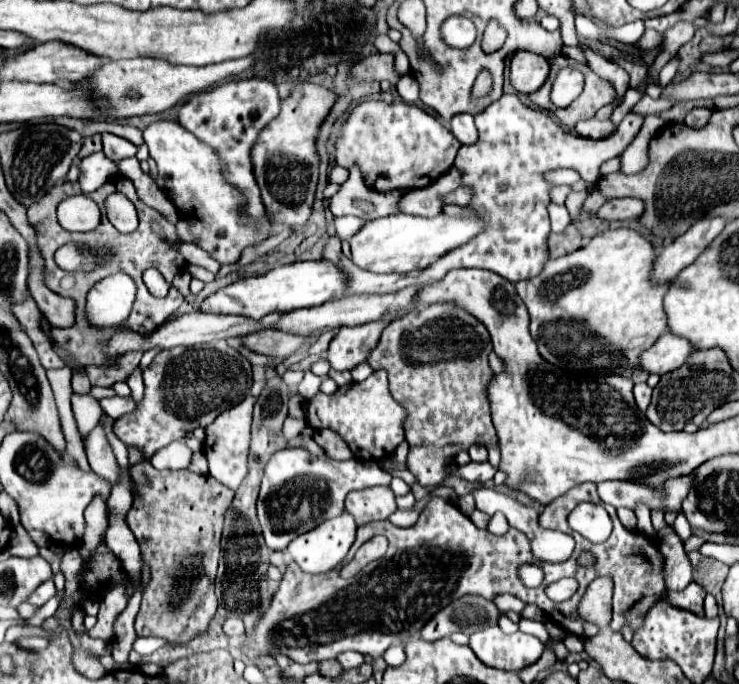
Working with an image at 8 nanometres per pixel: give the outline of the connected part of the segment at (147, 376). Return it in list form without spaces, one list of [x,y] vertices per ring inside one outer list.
[[[229,342],[177,346],[159,352],[143,370],[145,394],[133,412],[117,418],[113,432],[127,448],[137,448],[149,460],[161,446],[183,438],[197,426],[211,424],[223,410],[241,402],[251,388],[251,364]]]

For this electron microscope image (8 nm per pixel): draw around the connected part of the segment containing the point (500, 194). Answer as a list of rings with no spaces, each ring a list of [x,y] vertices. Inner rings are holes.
[[[503,94],[497,102],[489,104],[483,114],[475,116],[475,126],[479,130],[479,142],[473,146],[461,146],[459,158],[455,160],[455,166],[463,170],[463,184],[473,188],[473,200],[467,208],[459,208],[453,204],[447,204],[443,210],[445,214],[455,216],[483,216],[487,220],[487,230],[479,234],[479,238],[473,238],[467,242],[467,246],[461,246],[459,250],[451,250],[445,258],[431,264],[425,270],[411,272],[411,274],[373,274],[367,270],[359,270],[349,258],[343,256],[341,241],[337,236],[329,238],[323,246],[323,256],[337,262],[345,274],[349,276],[349,292],[357,294],[389,294],[397,292],[409,284],[427,282],[431,278],[443,278],[449,270],[457,268],[483,268],[491,270],[513,284],[519,280],[535,278],[543,272],[545,262],[549,260],[549,218],[547,218],[547,202],[549,202],[549,190],[551,184],[543,180],[543,172],[557,170],[557,168],[571,168],[576,170],[582,180],[587,184],[595,184],[599,180],[599,166],[609,160],[623,154],[623,150],[633,142],[637,132],[641,130],[643,116],[629,112],[621,124],[619,130],[605,140],[591,140],[575,136],[567,130],[563,130],[559,124],[555,124],[545,110],[533,110],[525,106],[517,96]]]

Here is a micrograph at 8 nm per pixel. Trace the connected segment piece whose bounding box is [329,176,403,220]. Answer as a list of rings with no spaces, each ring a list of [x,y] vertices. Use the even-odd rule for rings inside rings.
[[[359,176],[357,182],[359,186],[341,186],[339,192],[329,198],[329,210],[333,216],[355,214],[361,220],[373,220],[399,212],[397,202],[403,194],[371,194],[371,190],[363,190]]]

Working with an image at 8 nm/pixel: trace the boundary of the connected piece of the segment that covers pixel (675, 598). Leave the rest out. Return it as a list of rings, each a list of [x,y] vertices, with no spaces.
[[[691,582],[685,590],[681,592],[667,592],[667,602],[677,606],[677,608],[683,608],[683,610],[689,610],[693,614],[703,614],[703,598],[705,598],[705,590]]]

